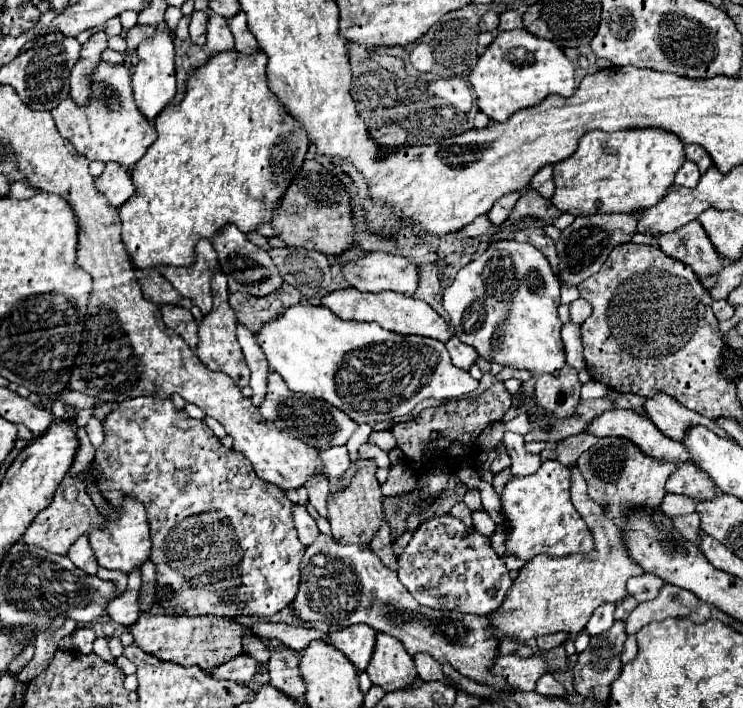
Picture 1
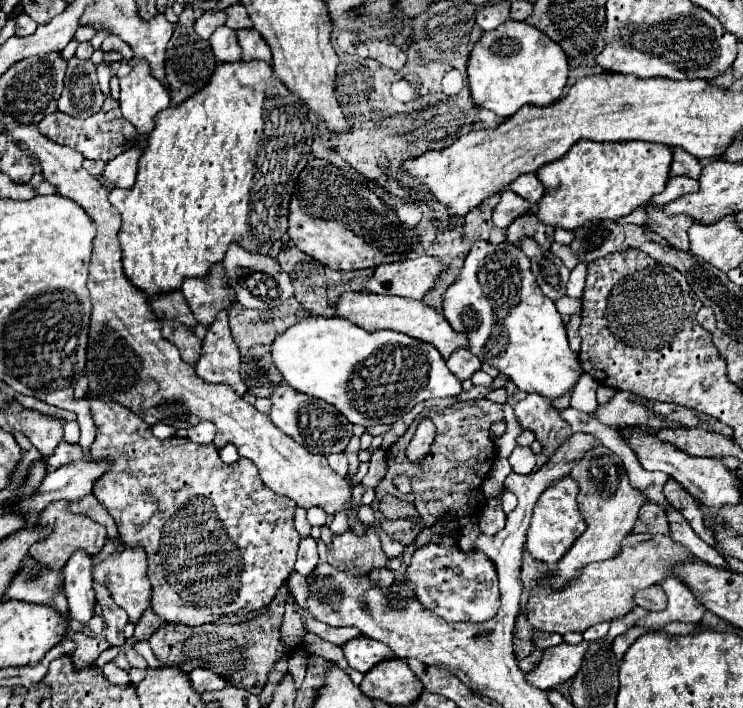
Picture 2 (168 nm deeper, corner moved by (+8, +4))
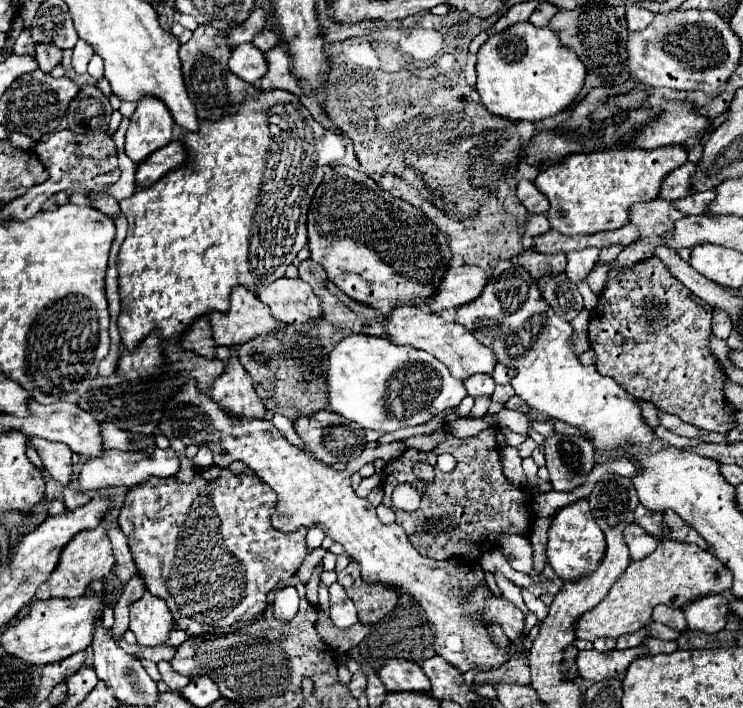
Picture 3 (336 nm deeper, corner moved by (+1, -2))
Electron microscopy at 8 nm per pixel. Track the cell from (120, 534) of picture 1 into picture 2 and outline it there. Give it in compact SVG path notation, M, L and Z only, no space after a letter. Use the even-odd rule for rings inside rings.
M140 545L124 547L122 551L116 551L104 561L96 563L92 567L92 577L96 583L102 583L110 591L114 603L128 613L132 623L136 623L142 611L150 605L150 581L146 577L146 551Z

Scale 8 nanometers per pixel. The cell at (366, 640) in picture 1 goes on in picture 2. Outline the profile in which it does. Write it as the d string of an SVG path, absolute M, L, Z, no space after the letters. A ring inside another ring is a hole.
M366 635L354 637L354 639L346 641L340 647L342 647L342 653L344 653L346 661L348 661L348 667L356 669L360 673L370 671L376 663L394 657L388 645L384 645L384 643L376 641L376 639L368 639Z

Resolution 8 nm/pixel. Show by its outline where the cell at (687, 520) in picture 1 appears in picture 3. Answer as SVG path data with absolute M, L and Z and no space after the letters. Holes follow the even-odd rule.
M627 525L627 529L623 531L623 539L627 541L631 561L641 561L641 557L651 555L659 545L659 539L647 535L639 525Z

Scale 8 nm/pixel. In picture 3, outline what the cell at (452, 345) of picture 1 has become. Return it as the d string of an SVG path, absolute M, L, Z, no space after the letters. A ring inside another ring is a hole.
M471 375L467 381L465 381L465 387L467 387L467 393L471 397L489 397L493 395L493 389L495 389L495 381L489 377L489 375Z

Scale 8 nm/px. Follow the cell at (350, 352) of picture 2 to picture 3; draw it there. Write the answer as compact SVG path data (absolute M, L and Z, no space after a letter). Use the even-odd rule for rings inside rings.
M349 335L341 343L333 347L333 353L329 355L331 367L327 373L327 387L329 387L329 407L347 417L349 421L355 421L363 429L373 429L379 433L393 433L403 427L413 427L413 425L423 425L437 417L439 413L447 409L455 409L465 397L465 385L461 379L451 377L449 369L435 359L433 355L413 349L413 347L403 347L395 345L389 339L383 337L371 337L371 335Z

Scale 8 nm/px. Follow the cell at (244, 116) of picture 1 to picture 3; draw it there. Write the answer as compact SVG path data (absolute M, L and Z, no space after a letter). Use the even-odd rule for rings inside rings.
M261 91L259 95L247 97L243 105L239 107L237 115L223 117L221 121L201 121L201 127L197 133L187 133L183 131L181 137L183 145L187 145L187 165L167 173L163 179L159 179L155 185L149 189L137 191L133 197L121 201L121 211L125 213L129 221L129 233L127 239L123 241L117 257L117 269L119 269L119 295L121 295L121 313L117 319L117 327L121 333L121 341L127 351L137 349L137 345L153 331L159 329L161 339L179 339L195 319L209 315L213 311L223 311L227 313L229 309L229 295L233 287L247 287L253 295L259 291L259 287L269 285L269 281L279 279L285 275L287 267L295 261L297 253L307 245L307 209L311 205L311 197L315 195L315 189L323 181L323 167L331 165L337 159L343 159L345 155L345 143L343 139L335 133L319 125L311 113L299 103L299 99L287 91Z

